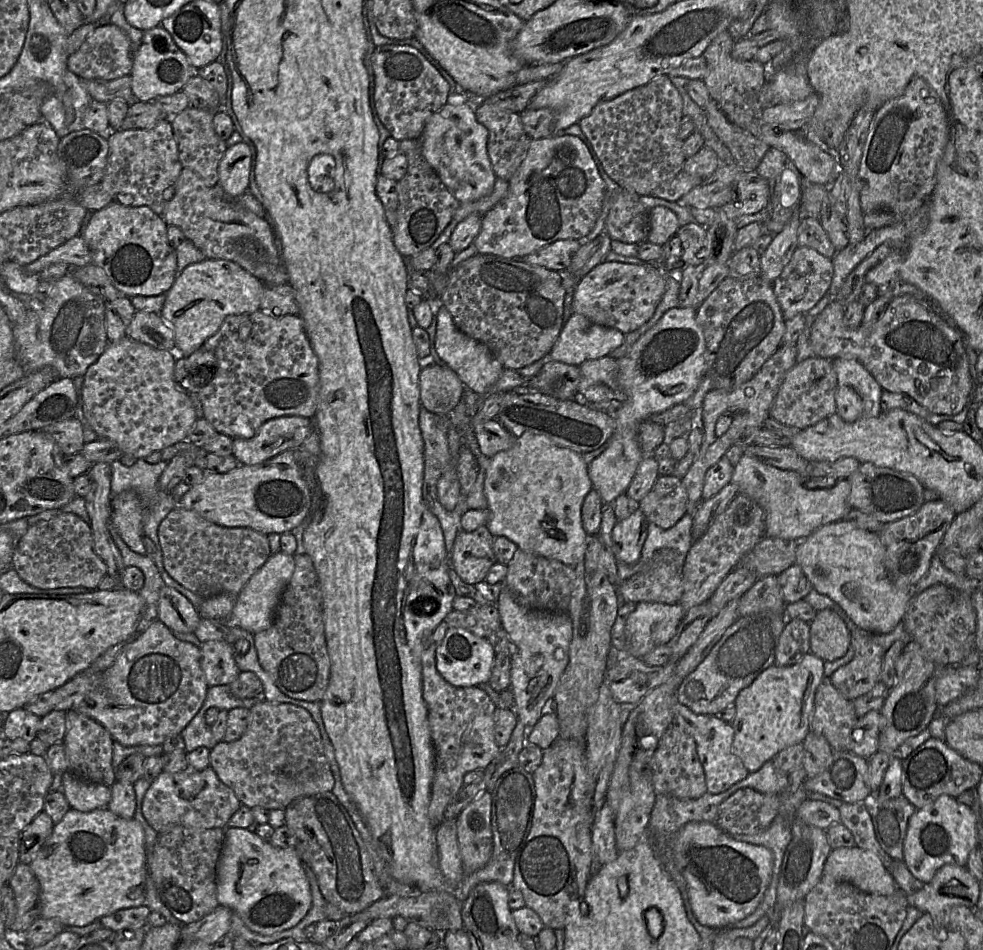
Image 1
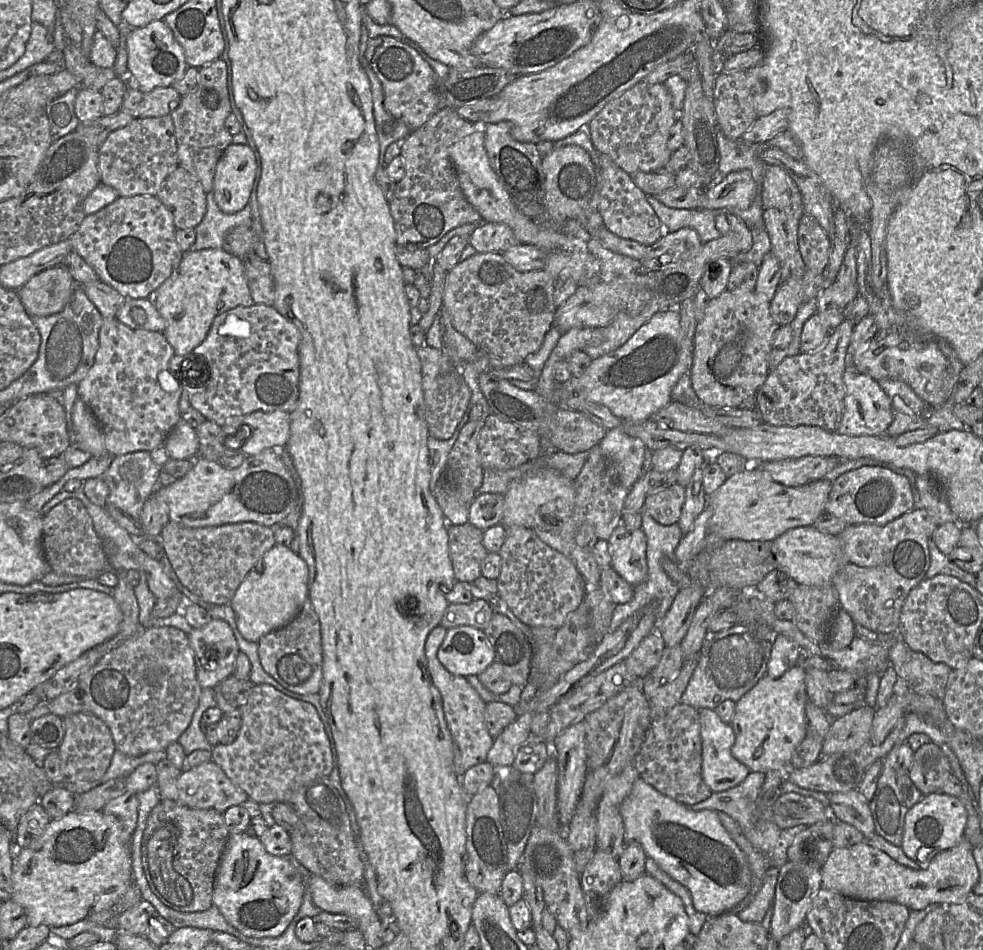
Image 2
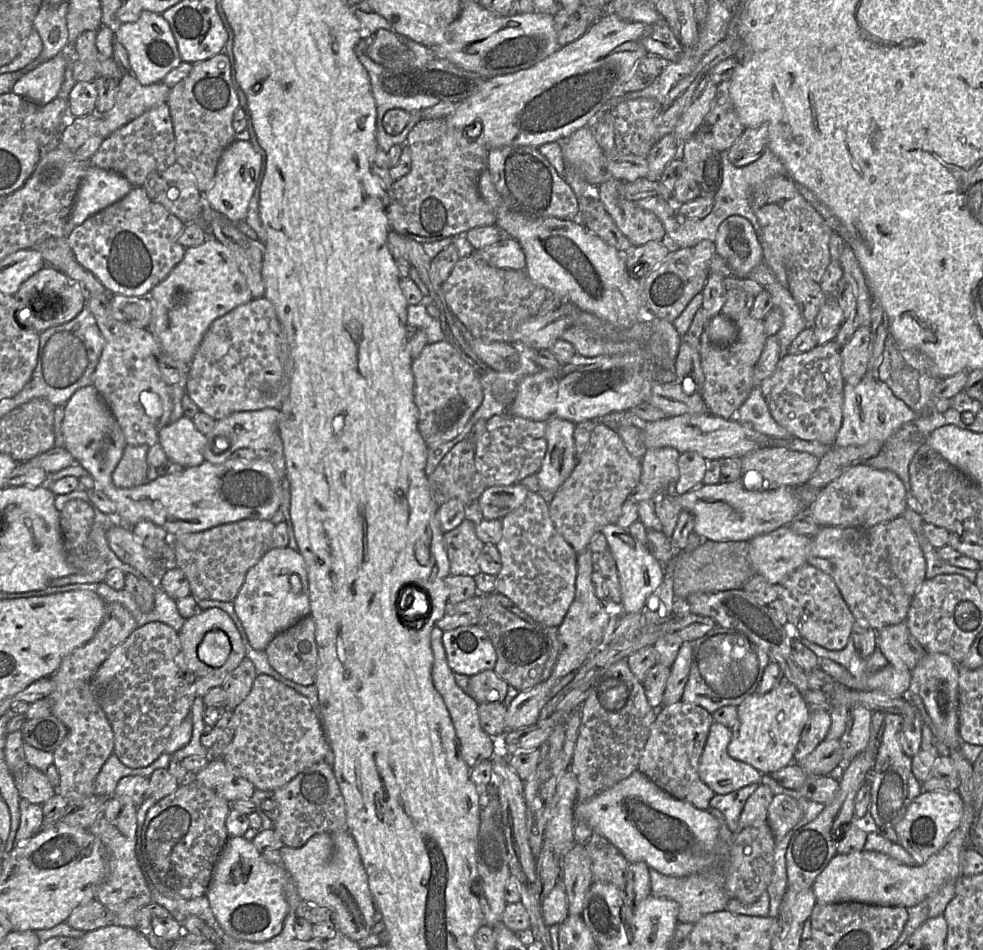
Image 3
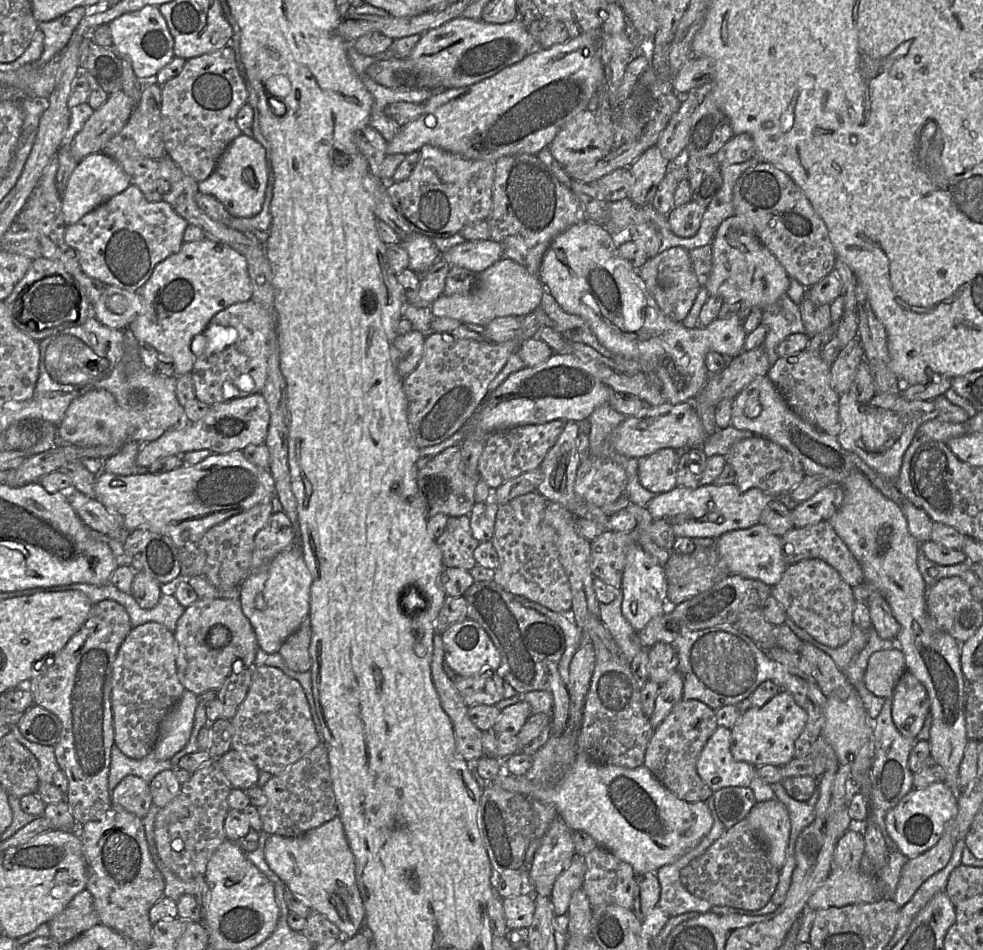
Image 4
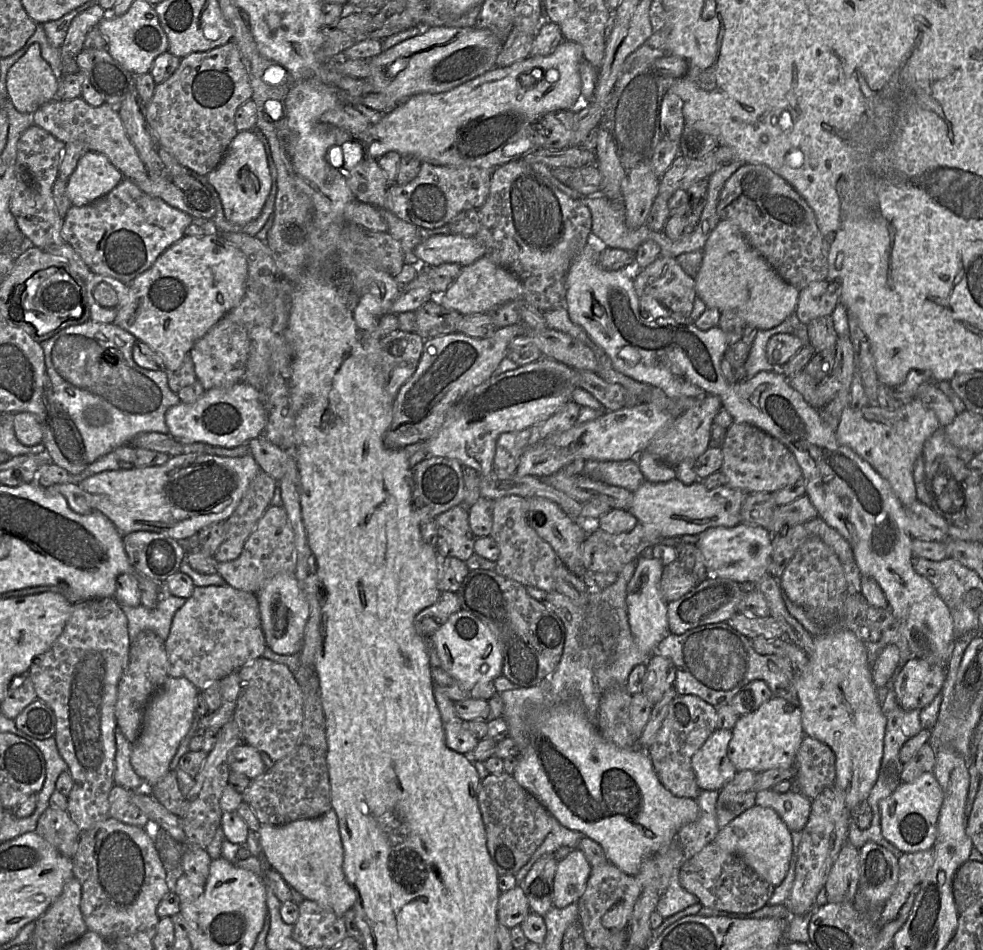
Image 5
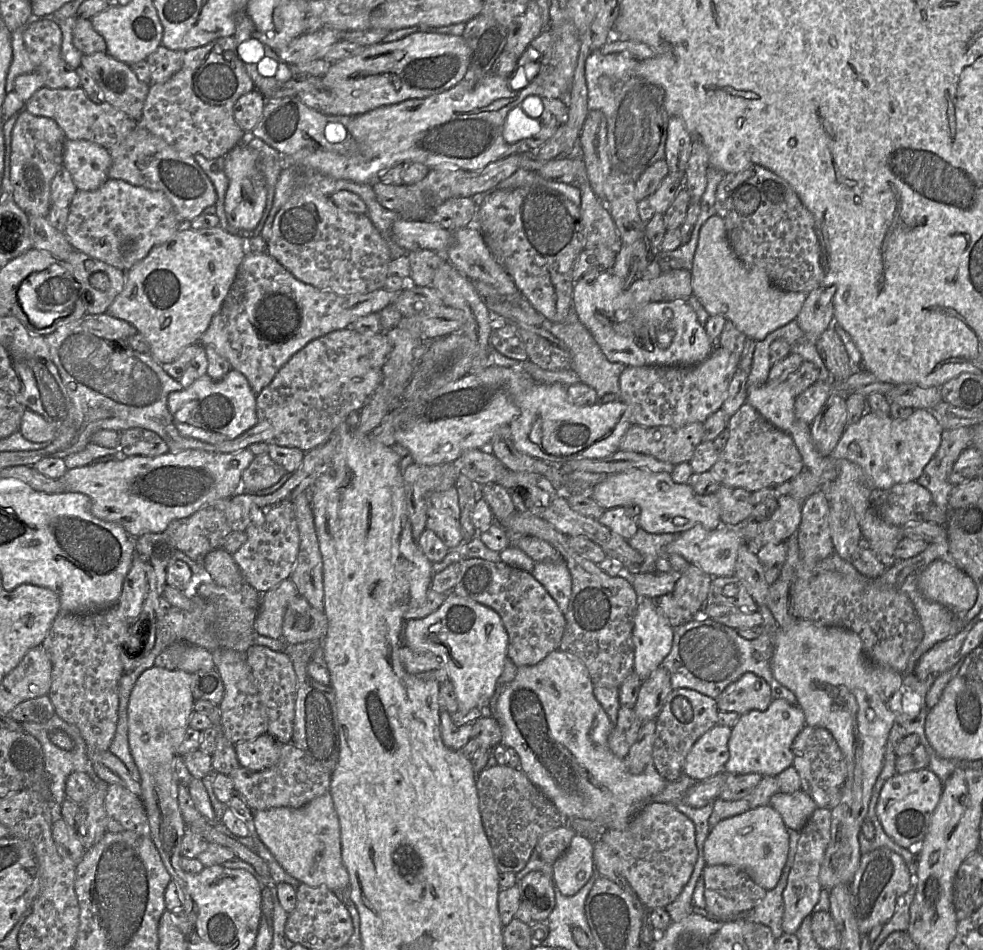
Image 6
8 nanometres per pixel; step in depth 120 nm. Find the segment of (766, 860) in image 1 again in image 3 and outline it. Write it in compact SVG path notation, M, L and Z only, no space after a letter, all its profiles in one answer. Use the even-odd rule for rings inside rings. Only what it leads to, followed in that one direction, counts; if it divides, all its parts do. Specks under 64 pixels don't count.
M639 771L593 798L577 802L574 822L582 820L610 841L629 863L645 862L649 868L674 877L707 869L715 859L720 825L708 812L678 800Z

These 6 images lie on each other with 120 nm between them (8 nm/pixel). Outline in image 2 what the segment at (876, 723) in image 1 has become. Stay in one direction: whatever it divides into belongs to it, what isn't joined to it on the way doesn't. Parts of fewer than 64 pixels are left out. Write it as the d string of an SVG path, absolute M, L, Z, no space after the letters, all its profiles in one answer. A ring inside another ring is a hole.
M862 705L845 716L831 720L821 758L837 753L856 753L869 739L875 713L874 707Z

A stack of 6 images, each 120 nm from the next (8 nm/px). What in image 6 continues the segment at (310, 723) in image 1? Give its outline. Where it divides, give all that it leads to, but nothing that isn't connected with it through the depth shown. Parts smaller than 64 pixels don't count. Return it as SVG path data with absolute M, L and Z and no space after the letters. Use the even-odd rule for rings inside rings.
M252 645L246 652L246 661L252 671L259 698L268 716L267 733L282 744L292 742L296 704L296 674L293 663L285 652L265 646Z

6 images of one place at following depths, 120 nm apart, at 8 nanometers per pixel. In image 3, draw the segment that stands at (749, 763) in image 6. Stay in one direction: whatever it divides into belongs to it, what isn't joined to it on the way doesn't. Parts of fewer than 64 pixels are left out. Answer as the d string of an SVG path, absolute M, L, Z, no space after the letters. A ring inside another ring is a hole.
M784 679L770 692L748 696L737 707L738 717L732 726L729 755L745 762L762 774L771 774L794 761L794 753L811 710L799 690Z

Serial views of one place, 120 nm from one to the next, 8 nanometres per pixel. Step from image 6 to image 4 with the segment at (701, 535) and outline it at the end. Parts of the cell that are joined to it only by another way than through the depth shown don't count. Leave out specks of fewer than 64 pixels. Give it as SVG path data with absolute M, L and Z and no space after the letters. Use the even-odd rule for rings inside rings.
M762 523L745 529L725 532L716 539L714 546L723 566L729 573L758 579L771 587L780 581L784 571L788 567L782 553L781 536L772 533Z

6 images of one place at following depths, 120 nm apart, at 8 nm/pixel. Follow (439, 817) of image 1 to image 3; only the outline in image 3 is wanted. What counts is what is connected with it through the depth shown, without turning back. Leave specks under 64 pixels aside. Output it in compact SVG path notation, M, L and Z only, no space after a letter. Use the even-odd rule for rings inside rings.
M435 626L431 633L431 648L433 651L432 678L433 684L438 693L442 696L447 710L450 714L456 735L459 739L461 755L465 763L474 767L481 761L492 757L497 746L496 738L489 736L481 727L478 715L478 703L461 689L454 678L454 672L447 663L445 648L442 637L444 631Z

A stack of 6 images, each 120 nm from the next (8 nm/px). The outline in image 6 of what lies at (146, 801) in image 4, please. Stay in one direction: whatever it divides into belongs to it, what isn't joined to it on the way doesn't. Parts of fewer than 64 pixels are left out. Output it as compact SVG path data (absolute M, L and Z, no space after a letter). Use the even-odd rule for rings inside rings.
M111 784L104 805L108 818L106 831L117 833L128 830L149 836L149 822L139 796L120 785Z

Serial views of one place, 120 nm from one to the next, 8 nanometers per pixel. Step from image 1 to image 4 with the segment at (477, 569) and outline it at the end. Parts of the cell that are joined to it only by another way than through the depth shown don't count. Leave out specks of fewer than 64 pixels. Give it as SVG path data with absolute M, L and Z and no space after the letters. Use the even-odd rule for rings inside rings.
M468 515L449 517L436 544L442 553L444 567L470 571L477 564L474 551L480 542L472 534Z

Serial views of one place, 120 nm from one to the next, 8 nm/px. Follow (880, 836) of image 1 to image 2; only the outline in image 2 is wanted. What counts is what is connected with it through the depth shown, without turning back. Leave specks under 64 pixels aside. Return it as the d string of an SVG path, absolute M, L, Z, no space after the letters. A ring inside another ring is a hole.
M896 742L891 751L882 759L882 772L878 780L876 792L869 802L876 833L891 844L901 847L905 825L905 815L918 803L923 794L915 786L906 772L898 763L898 750L902 743Z

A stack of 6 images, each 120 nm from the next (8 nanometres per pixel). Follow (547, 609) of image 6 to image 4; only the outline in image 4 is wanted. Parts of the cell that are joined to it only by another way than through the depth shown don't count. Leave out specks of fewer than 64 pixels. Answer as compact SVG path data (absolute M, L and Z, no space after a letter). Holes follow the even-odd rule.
M494 581L474 582L464 594L468 618L476 621L487 632L500 653L501 664L496 673L519 694L548 691L553 695L552 733L560 734L569 720L569 695L558 665L565 650L564 634L560 626L539 613L517 602L514 595Z

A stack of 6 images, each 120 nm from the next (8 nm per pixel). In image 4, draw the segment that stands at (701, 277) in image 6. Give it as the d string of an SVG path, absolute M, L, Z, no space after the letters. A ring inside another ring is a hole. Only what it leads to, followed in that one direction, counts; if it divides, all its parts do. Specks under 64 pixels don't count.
M732 215L722 221L714 235L712 245L712 268L703 286L709 295L718 296L723 301L743 301L751 307L764 309L787 294L790 279L777 258L762 244L753 226L742 216Z

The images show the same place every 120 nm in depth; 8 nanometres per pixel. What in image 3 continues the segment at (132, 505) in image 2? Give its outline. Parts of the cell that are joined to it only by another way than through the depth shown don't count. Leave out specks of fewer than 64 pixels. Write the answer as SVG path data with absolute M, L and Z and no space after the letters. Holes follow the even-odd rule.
M147 444L127 445L123 456L112 474L112 480L118 488L134 488L148 482Z

